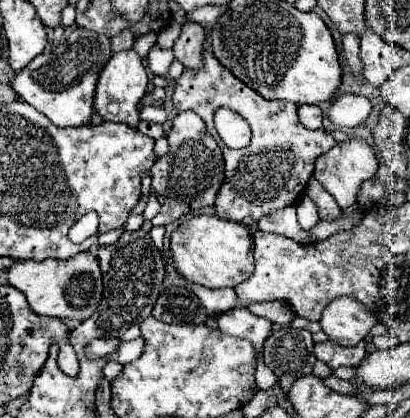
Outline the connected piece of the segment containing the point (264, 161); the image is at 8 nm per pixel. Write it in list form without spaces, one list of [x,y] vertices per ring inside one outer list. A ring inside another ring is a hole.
[[[208,41],[202,51],[204,65],[200,69],[184,67],[184,73],[174,83],[172,89],[172,103],[178,111],[190,109],[202,117],[206,123],[206,129],[210,135],[222,143],[220,149],[224,153],[226,163],[226,177],[216,197],[216,215],[228,221],[258,221],[262,215],[268,215],[270,211],[278,207],[286,207],[286,203],[294,203],[304,191],[308,177],[314,171],[316,157],[330,151],[336,141],[332,135],[322,131],[310,131],[304,129],[304,125],[298,119],[298,105],[296,103],[270,103],[268,99],[262,99],[262,95],[254,93],[248,85],[240,83],[218,59],[214,57]],[[218,107],[230,107],[238,115],[242,115],[250,129],[252,129],[252,141],[246,149],[230,149],[224,145],[220,135],[214,129],[214,111]]]

